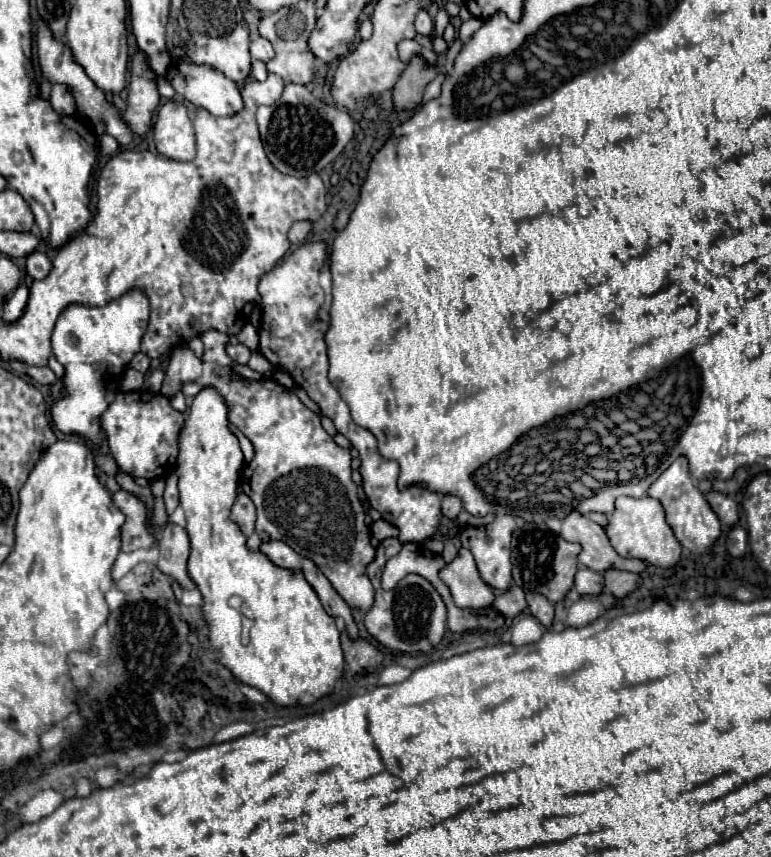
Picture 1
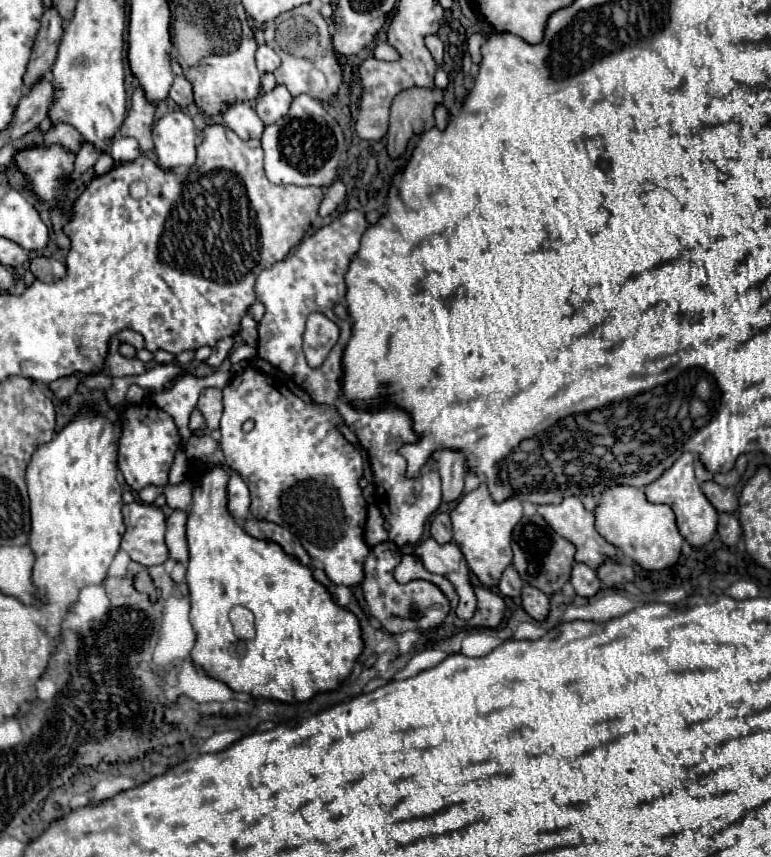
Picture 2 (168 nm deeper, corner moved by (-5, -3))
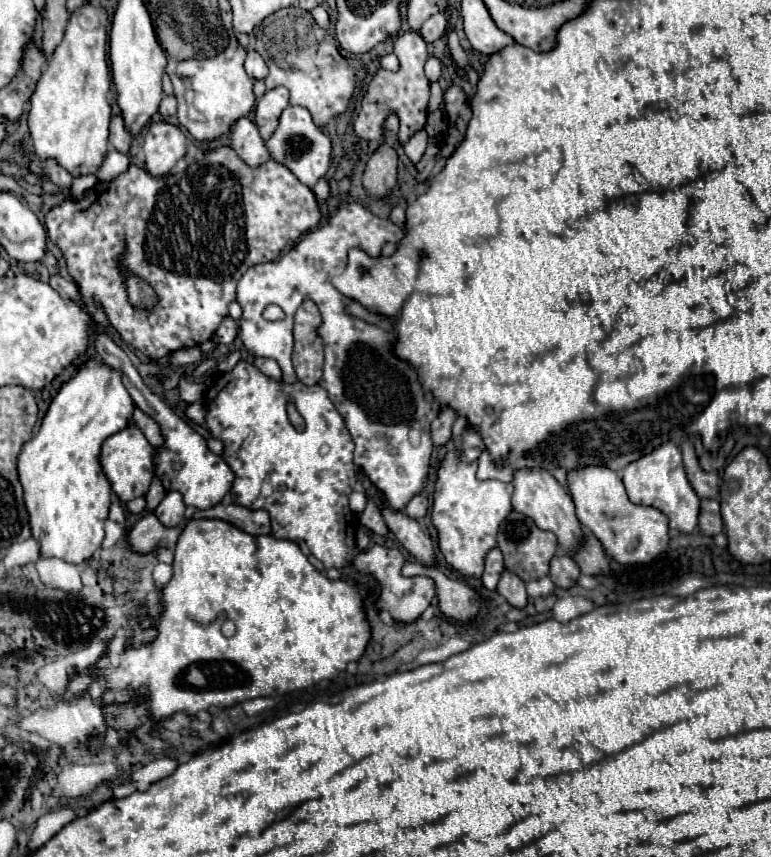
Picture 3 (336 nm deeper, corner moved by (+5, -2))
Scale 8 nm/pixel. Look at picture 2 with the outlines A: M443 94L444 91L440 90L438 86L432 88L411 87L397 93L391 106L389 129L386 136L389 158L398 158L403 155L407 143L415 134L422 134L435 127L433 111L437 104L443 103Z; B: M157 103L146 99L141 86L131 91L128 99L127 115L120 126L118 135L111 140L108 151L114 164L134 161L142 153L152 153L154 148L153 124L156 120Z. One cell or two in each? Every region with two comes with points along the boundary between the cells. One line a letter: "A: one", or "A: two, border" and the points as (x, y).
A: one
B: two, border (118, 135), (131, 136), (138, 143), (138, 147), (142, 152)

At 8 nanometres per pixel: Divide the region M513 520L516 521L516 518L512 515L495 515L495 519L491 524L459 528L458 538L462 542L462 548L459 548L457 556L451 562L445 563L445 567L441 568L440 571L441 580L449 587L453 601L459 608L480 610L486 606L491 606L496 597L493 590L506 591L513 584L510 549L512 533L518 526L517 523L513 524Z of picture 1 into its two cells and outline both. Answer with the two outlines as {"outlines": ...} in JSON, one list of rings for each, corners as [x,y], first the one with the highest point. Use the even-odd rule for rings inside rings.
{"outlines":[[[[495,515],[495,519],[491,524],[459,528],[458,538],[462,542],[462,547],[467,547],[473,554],[480,578],[491,589],[506,591],[513,584],[510,549],[512,533],[518,526],[517,523],[513,524],[513,520],[516,521],[516,518],[512,515]]],[[[467,547],[459,548],[457,556],[449,563],[445,563],[445,567],[440,571],[441,580],[449,587],[454,603],[461,609],[480,610],[486,606],[493,605],[495,594],[488,584],[480,578],[473,554]]]]}

